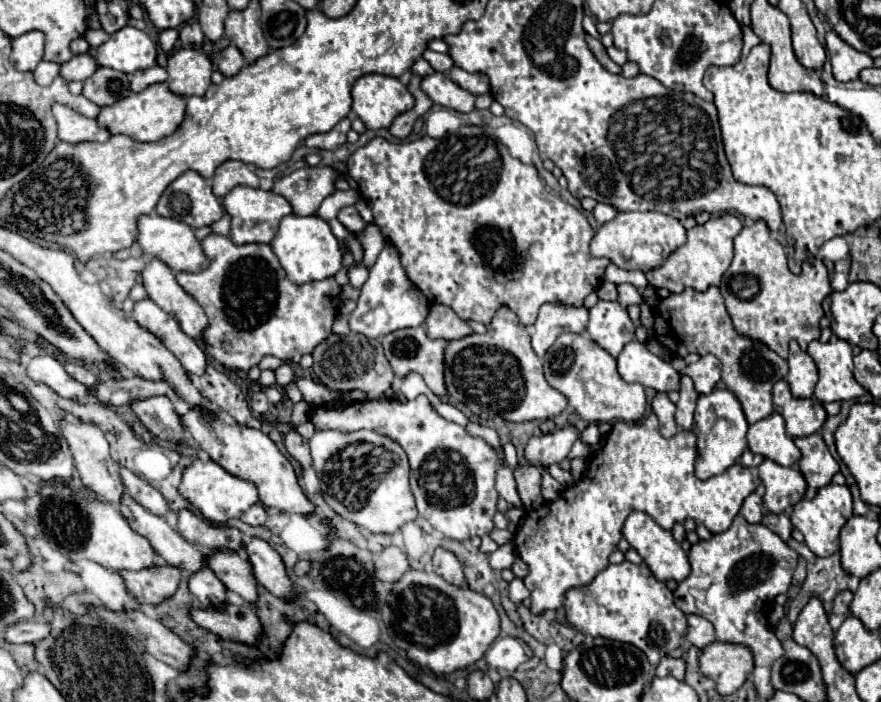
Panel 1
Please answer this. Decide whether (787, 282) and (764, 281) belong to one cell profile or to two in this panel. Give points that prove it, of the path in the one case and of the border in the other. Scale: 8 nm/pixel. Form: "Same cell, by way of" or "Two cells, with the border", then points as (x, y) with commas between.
Same cell, by way of (776, 280)

